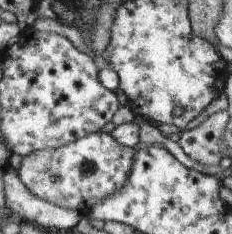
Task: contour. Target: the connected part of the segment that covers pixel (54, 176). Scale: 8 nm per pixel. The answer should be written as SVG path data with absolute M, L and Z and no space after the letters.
M110 130L98 131L56 150L42 149L23 156L16 171L39 199L90 216L93 207L123 187L133 171L134 153L134 148L120 144Z

